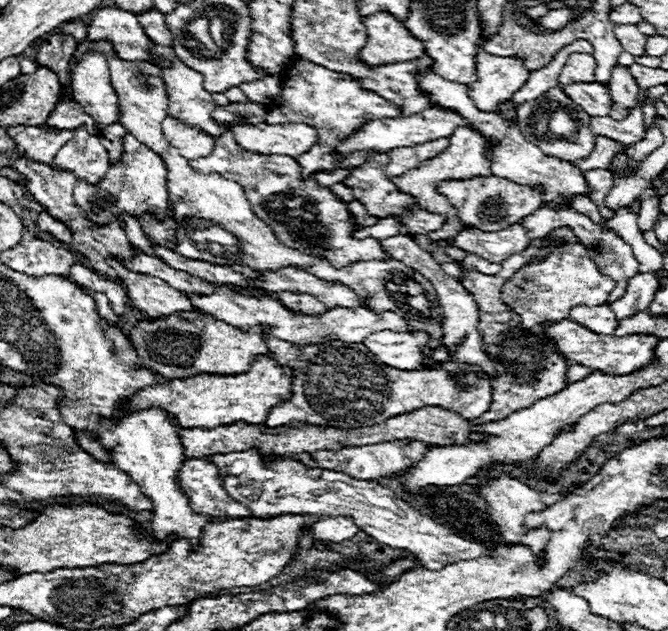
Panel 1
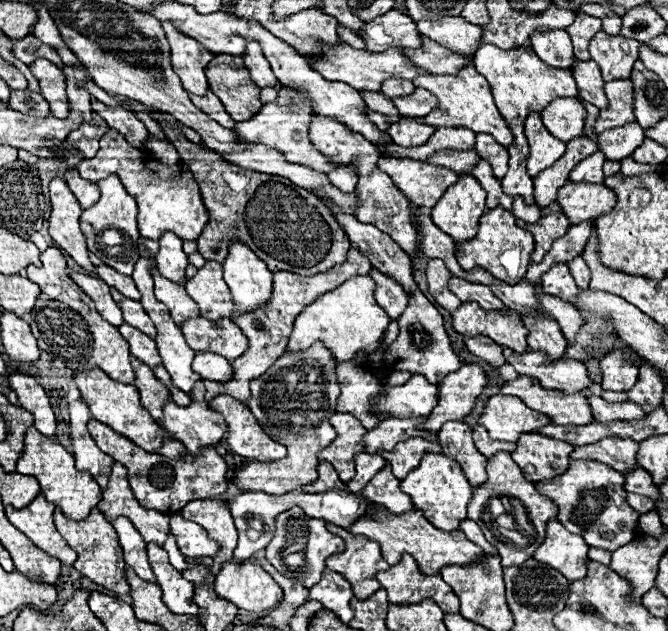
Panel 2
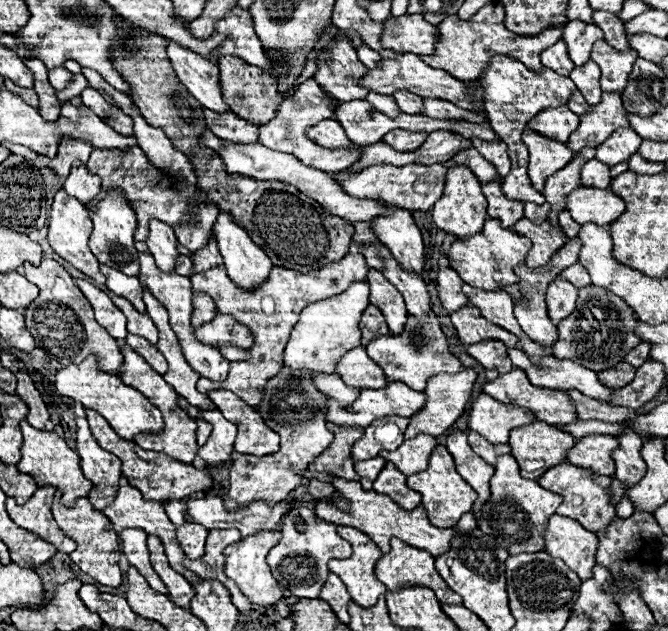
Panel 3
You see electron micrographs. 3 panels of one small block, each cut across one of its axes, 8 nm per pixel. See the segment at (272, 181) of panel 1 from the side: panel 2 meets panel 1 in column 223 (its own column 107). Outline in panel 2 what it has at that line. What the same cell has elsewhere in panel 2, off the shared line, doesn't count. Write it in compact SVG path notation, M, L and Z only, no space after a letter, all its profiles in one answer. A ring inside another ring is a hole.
M108 130L102 138L98 154L90 160L82 160L76 170L82 178L92 182L106 178L108 174L116 174L122 180L124 188L138 202L138 228L142 238L158 240L164 232L174 232L182 240L196 240L208 224L208 210L204 208L198 184L186 164L182 170L182 162L166 166L154 158L148 158L148 152L130 146L118 130Z

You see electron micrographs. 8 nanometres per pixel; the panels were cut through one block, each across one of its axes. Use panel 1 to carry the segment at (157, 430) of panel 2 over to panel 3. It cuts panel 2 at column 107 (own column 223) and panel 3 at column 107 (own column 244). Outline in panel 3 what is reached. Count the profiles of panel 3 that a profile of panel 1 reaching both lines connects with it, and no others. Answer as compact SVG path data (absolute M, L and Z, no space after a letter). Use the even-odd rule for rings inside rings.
M94 354L82 360L82 364L70 364L58 370L54 386L60 396L68 396L74 402L80 402L84 408L96 410L102 418L108 420L108 424L116 430L116 434L126 440L134 440L136 434L142 434L146 430L152 432L162 430L160 412L150 404L150 400L142 396L138 390L122 384L122 380L116 374L102 372L98 368L98 358Z

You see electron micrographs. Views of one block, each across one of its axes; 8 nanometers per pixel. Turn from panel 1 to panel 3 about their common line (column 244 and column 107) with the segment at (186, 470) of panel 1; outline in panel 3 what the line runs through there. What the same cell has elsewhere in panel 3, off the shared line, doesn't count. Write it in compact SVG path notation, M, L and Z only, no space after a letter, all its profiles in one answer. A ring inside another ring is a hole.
M122 476L122 478L120 478L118 496L116 496L116 500L114 500L110 506L104 508L104 514L110 518L112 524L116 524L116 526L120 526L120 528L140 528L140 530L144 530L146 534L156 534L156 536L162 540L164 548L166 548L166 556L168 556L170 566L172 566L176 572L180 572L184 578L188 578L192 584L200 582L200 578L198 578L194 572L190 572L190 570L186 570L186 568L182 566L184 554L182 554L182 548L178 546L178 540L174 538L176 526L174 526L174 524L170 522L170 518L166 516L162 502L144 502L140 490L134 488L134 486L130 486L130 484L126 482L126 478Z

